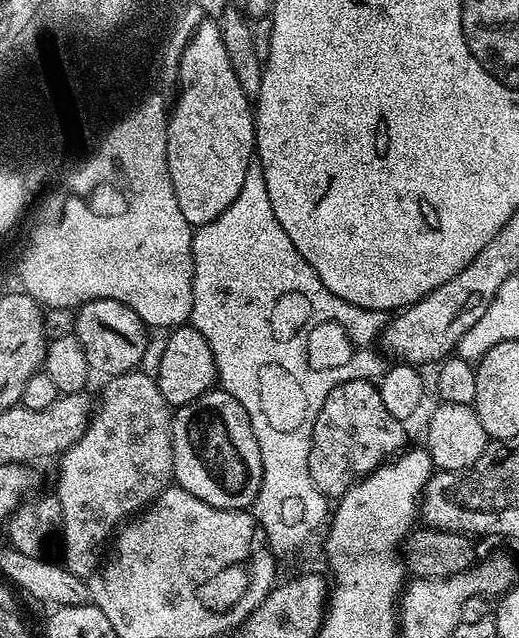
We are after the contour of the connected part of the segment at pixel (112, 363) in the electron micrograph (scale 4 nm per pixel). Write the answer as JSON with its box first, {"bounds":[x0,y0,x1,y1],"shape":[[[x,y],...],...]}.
{"bounds":[74,299,147,379],"shape":[[[113,299],[86,301],[75,313],[74,334],[85,351],[85,359],[96,374],[104,373],[107,379],[130,373],[138,366],[135,364],[147,353],[147,333],[143,320],[128,305]]]}

